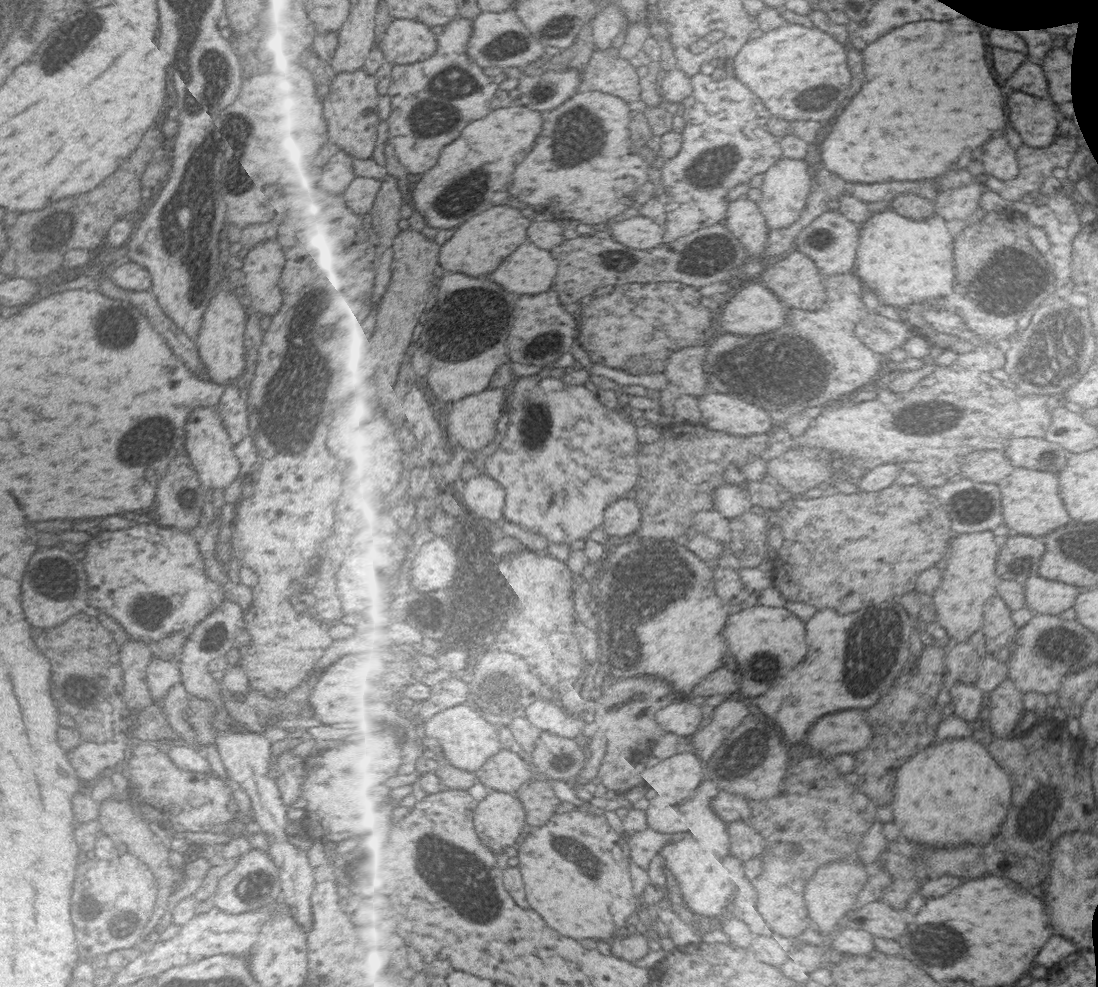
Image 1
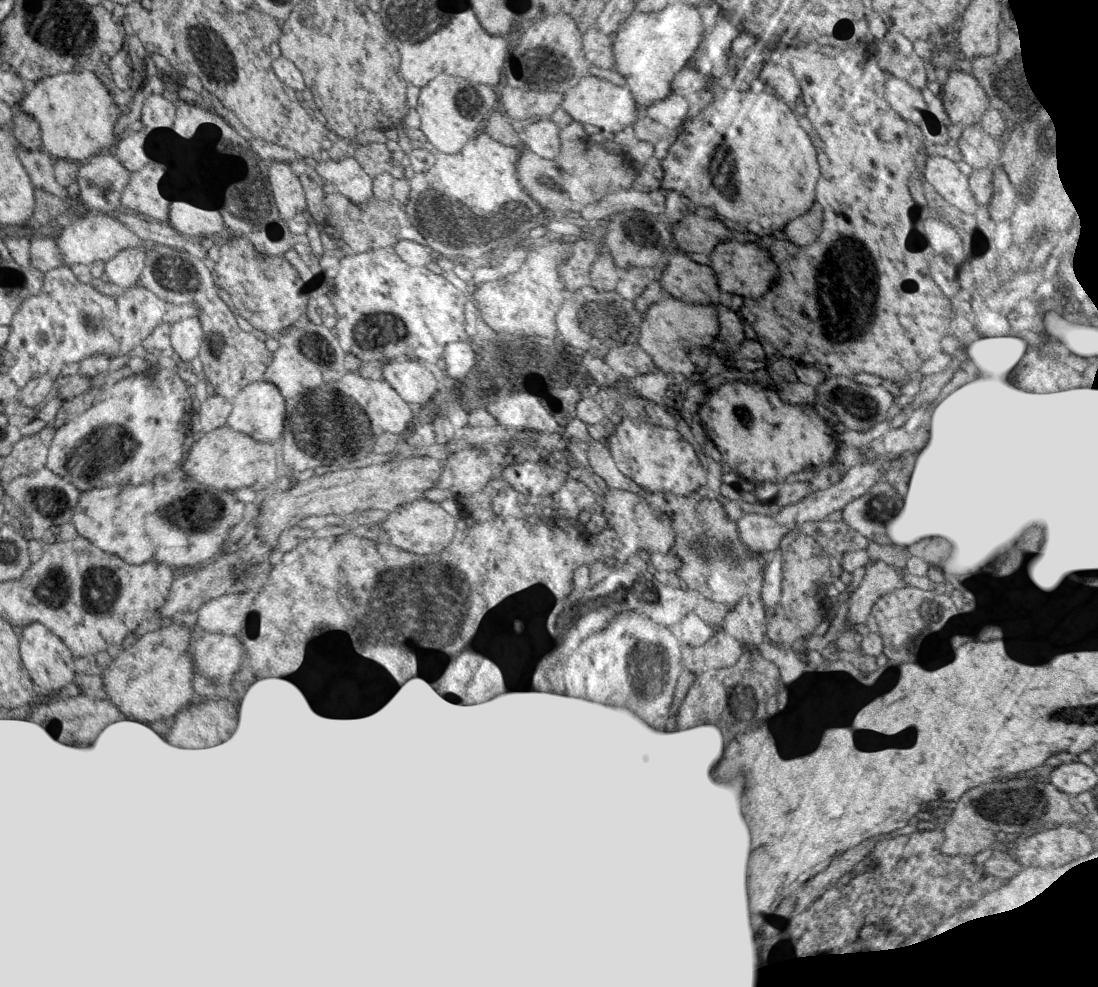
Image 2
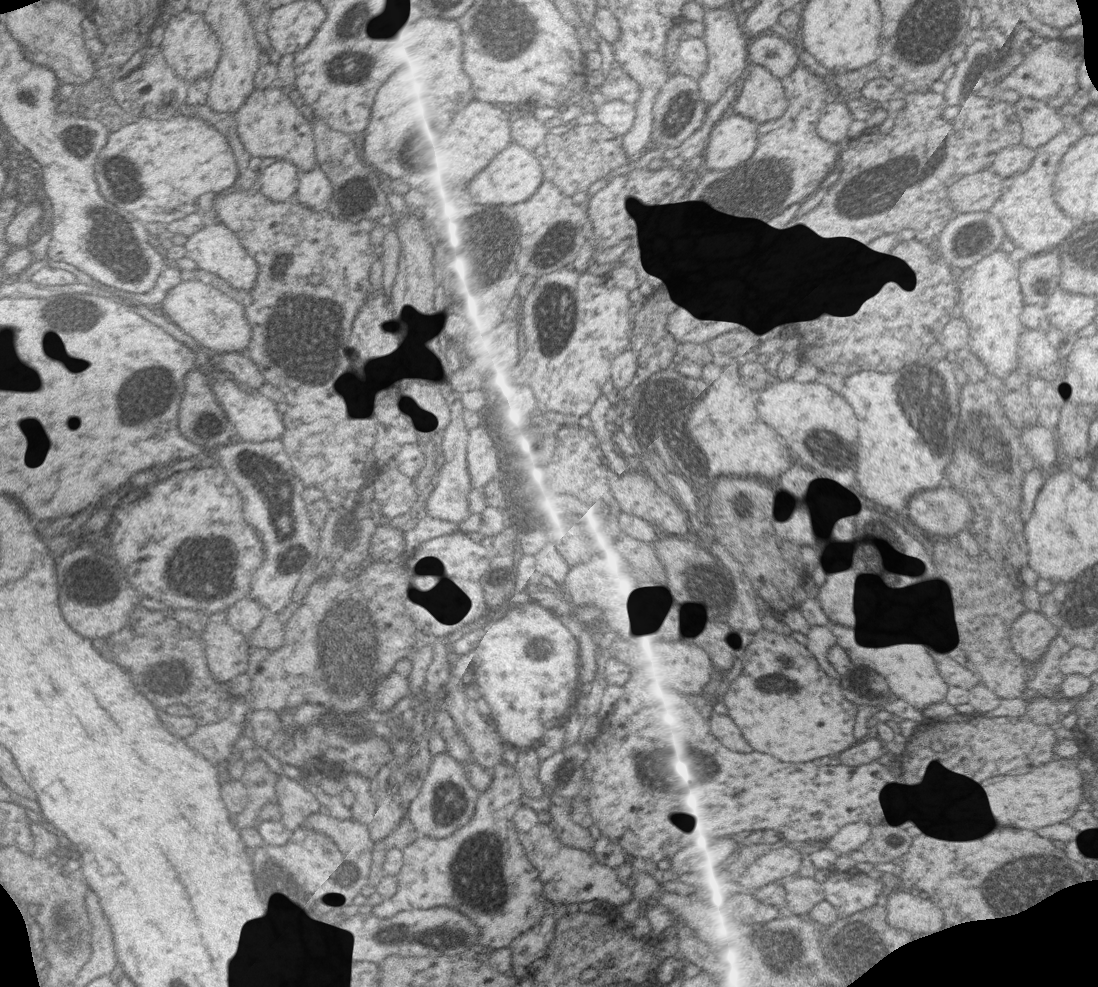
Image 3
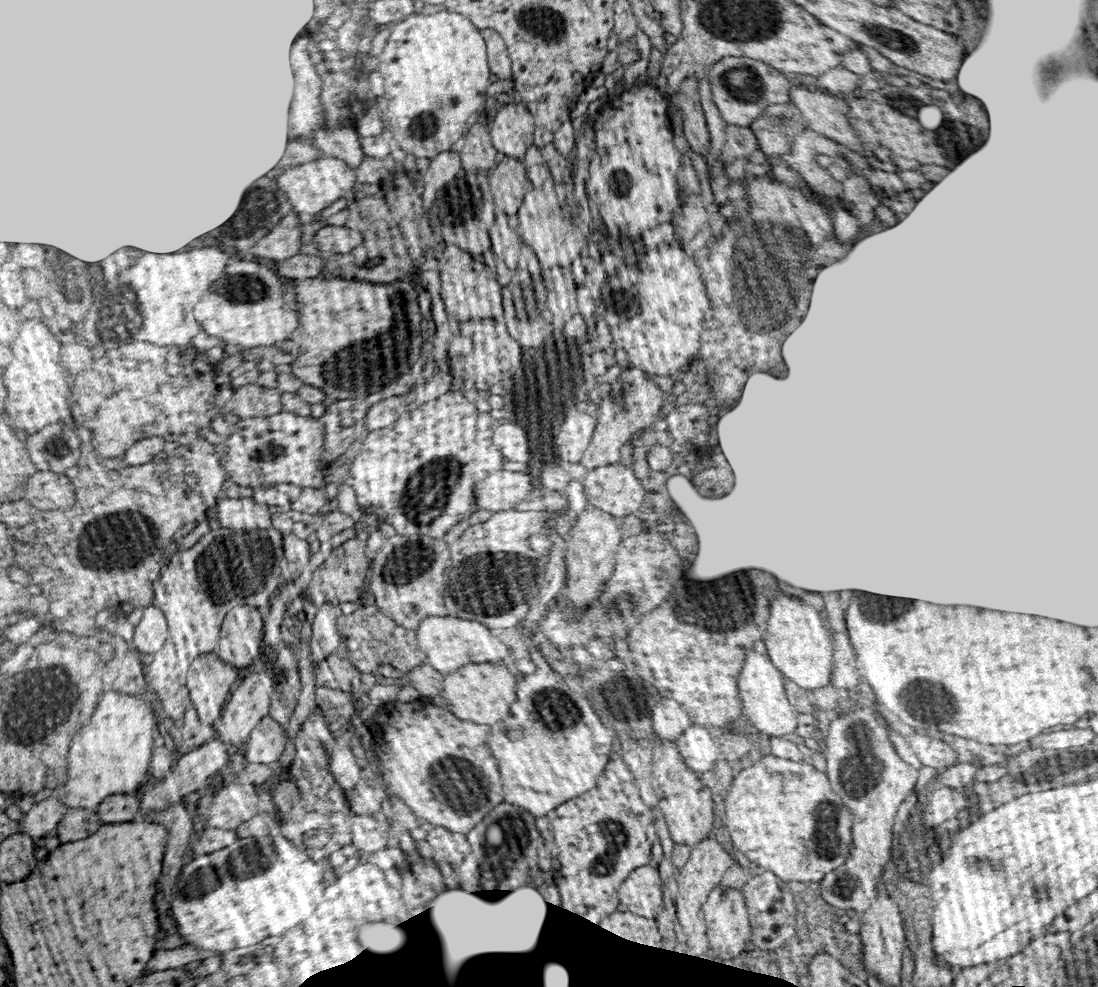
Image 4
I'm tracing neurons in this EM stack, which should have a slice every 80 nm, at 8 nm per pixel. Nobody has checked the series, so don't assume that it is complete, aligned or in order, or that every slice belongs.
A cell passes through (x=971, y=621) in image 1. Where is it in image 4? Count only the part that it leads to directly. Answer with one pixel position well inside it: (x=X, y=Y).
(x=39, y=395)

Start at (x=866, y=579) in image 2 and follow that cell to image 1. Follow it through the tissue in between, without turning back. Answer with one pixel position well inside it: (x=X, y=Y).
(x=116, y=819)

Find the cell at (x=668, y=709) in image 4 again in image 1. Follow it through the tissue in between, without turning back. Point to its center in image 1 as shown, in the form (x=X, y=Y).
(x=360, y=192)

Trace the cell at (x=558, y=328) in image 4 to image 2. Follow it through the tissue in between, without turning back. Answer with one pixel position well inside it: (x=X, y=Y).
(x=628, y=363)

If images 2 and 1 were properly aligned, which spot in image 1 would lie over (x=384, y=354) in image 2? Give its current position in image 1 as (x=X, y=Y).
(x=507, y=408)

